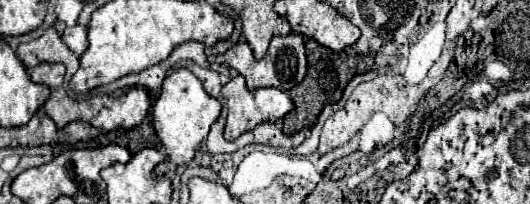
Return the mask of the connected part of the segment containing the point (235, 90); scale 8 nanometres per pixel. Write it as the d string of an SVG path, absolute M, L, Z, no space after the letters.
M235 76L231 78L223 90L221 90L225 102L227 102L227 124L225 124L225 138L227 140L235 140L239 138L243 132L253 130L255 126L259 126L261 122L275 122L277 118L283 118L287 112L293 110L293 102L289 98L287 92L281 92L277 88L259 88L255 92L247 90L245 86L245 78L243 76Z

